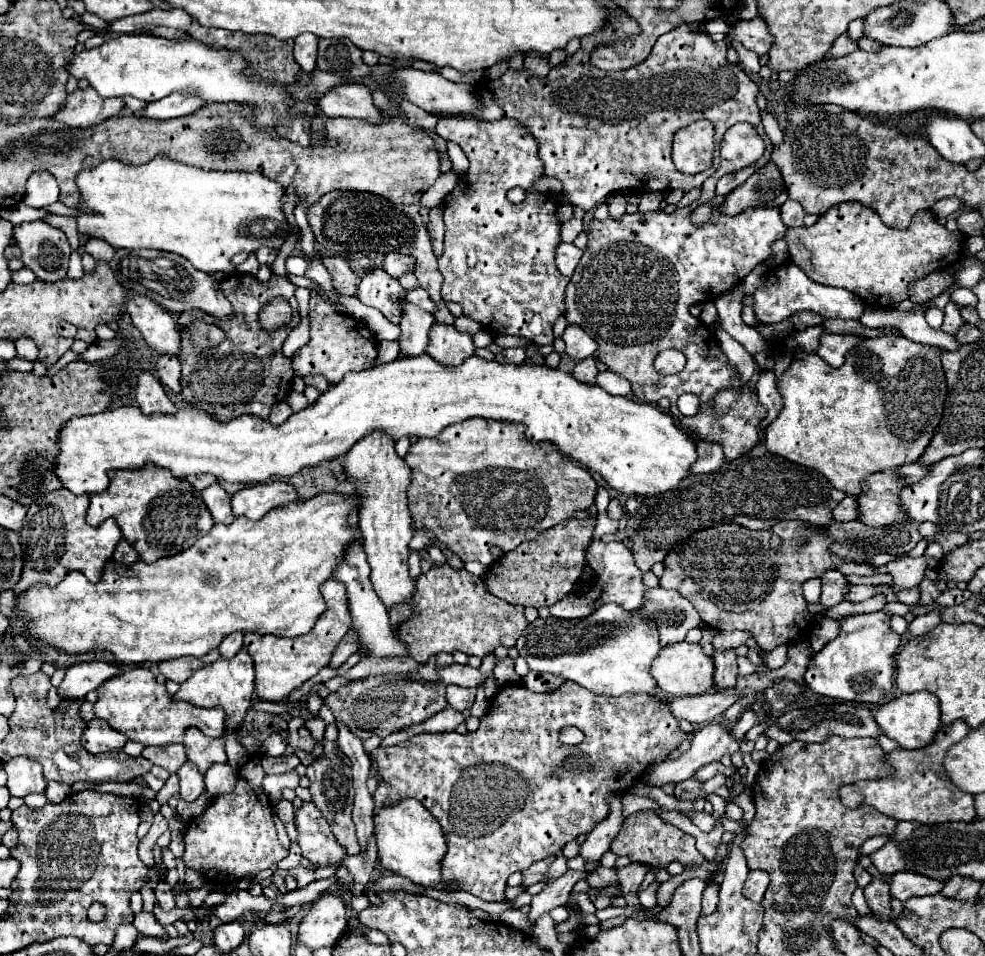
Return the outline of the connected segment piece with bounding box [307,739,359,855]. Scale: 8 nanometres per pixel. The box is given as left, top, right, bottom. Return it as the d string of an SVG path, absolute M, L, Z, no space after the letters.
M323 739L323 747L325 747L325 755L315 759L309 767L307 767L307 777L311 781L311 795L313 795L313 803L319 807L319 811L325 815L325 819L329 821L335 839L347 849L349 855L357 855L359 853L359 843L355 837L355 825L351 821L351 801L353 801L353 773L351 773L351 765L347 765L341 757L339 757L339 745L337 741L325 741Z

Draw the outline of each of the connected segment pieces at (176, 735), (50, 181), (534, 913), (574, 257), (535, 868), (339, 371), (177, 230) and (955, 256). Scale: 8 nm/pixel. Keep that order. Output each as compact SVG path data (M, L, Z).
M131 669L117 677L105 681L99 689L99 699L95 701L95 717L105 719L113 729L127 735L127 739L149 745L169 745L181 743L183 733L187 727L199 727L209 737L223 737L225 735L225 713L219 707L213 709L199 709L195 705L173 701L165 685L159 685L151 671L147 669Z
M47 171L33 173L27 181L23 203L29 207L47 207L59 199L59 185Z
M569 871L569 873L565 873L563 877L555 879L555 881L553 881L549 887L545 887L539 895L535 895L533 901L531 901L529 921L535 923L541 915L549 913L553 907L557 907L557 905L567 905L569 893L571 893L573 885L575 885L579 879L583 879L583 877L587 877L587 873Z
M561 243L557 247L555 261L557 261L557 269L561 271L561 275L565 275L565 277L571 277L573 275L575 267L577 267L577 263L581 259L581 253L583 251L577 249L573 243Z
M555 855L547 857L547 859L541 859L541 861L533 863L529 869L525 869L525 871L523 871L523 885L529 887L529 885L533 885L533 883L543 881L543 875L547 875L549 865L553 863L553 857L555 857Z
M311 293L309 299L309 329L311 339L293 355L293 369L299 377L307 375L323 375L329 383L339 383L349 371L363 371L375 367L377 361L377 339L371 331L349 315L341 315L329 311L327 301L319 297L319 293Z
M155 157L145 165L123 165L121 161L103 161L89 171L81 171L77 179L81 205L89 213L77 215L81 235L99 237L111 247L123 249L161 249L185 257L195 269L205 273L233 273L231 259L237 253L253 253L259 247L279 251L291 233L291 225L283 213L285 189L281 183L267 179L261 173L243 171L205 171L189 165L179 165L169 157Z
M839 203L815 225L787 229L785 235L791 263L799 265L809 279L829 287L841 287L865 301L869 307L891 307L907 299L907 285L935 269L959 261L963 233L947 231L931 211L917 211L907 229L891 229L881 217L861 203Z

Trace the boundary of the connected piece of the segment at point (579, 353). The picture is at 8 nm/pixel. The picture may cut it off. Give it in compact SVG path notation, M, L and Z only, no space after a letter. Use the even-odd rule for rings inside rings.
M571 325L571 327L565 329L563 341L567 345L565 353L577 363L595 355L595 351L597 351L597 343L583 329L579 329L577 325Z

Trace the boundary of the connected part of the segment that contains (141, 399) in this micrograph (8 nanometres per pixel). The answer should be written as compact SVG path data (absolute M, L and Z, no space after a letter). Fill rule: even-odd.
M143 371L139 375L139 381L137 381L137 395L135 395L137 403L139 403L139 409L143 413L175 413L175 405L169 401L167 393L163 391L163 385L159 383L159 379L149 373L149 371Z

